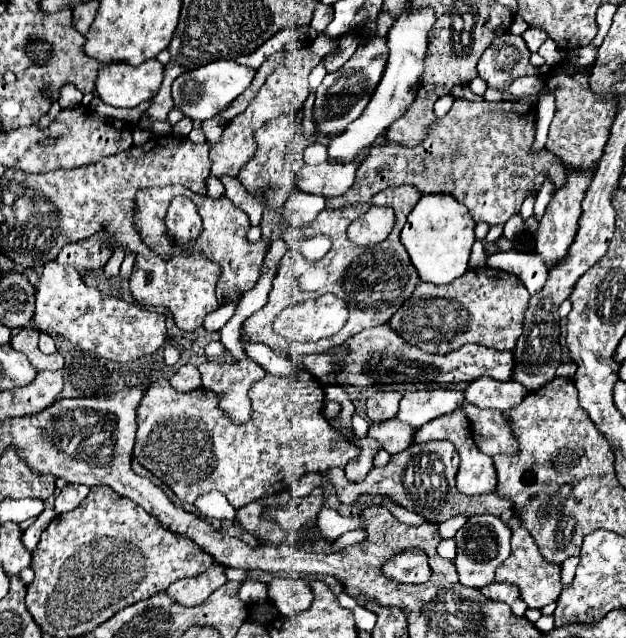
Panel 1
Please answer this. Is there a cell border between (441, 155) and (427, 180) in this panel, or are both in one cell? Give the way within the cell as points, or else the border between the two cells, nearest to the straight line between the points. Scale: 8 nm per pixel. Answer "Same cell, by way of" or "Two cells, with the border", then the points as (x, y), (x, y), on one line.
Same cell, by way of (431, 166)

